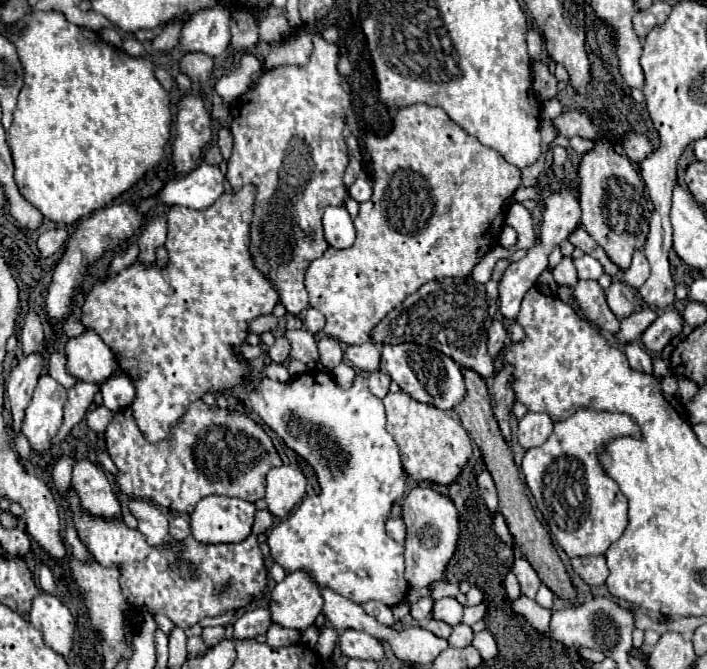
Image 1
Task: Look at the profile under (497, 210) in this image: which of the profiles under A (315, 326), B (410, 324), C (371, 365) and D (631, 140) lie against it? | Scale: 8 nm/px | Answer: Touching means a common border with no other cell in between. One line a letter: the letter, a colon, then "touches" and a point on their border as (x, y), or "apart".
A: touches (323, 315)
B: touches (409, 295)
C: touches (357, 344)
D: apart

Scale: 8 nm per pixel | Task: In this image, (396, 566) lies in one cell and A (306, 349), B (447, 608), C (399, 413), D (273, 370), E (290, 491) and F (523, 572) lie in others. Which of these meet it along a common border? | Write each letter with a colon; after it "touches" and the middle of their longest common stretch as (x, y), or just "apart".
A: touches (322, 370)
B: apart
C: touches (392, 437)
D: touches (277, 380)
E: touches (294, 507)
F: apart

